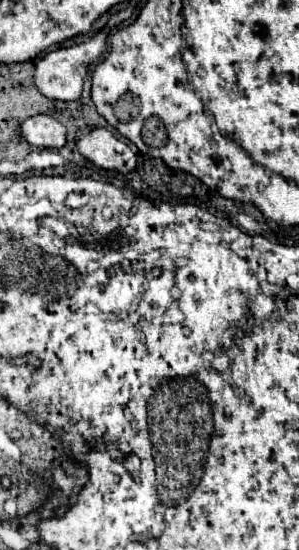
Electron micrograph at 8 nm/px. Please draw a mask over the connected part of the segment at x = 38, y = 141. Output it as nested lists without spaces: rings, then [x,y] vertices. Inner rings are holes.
[[[33,115],[23,121],[23,137],[35,147],[59,149],[65,145],[65,127],[49,115]]]

